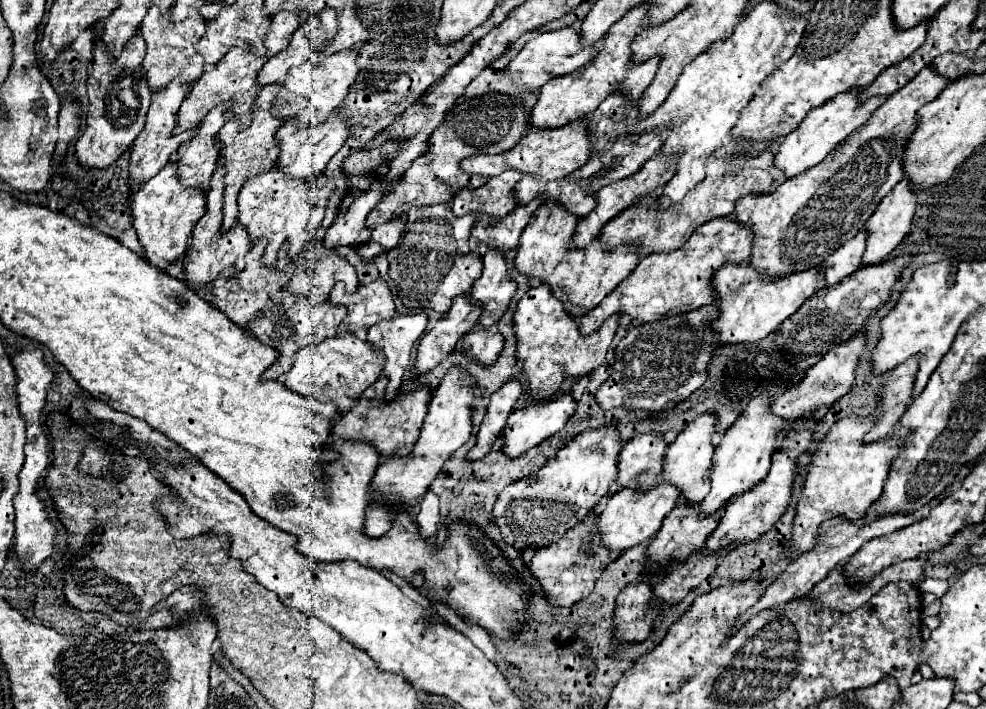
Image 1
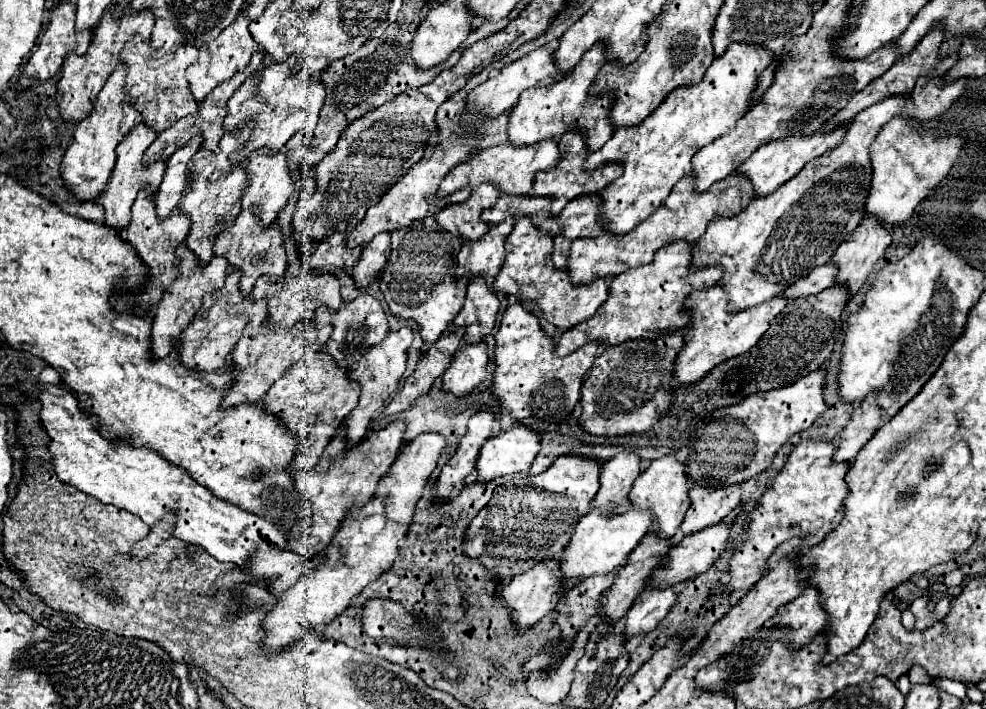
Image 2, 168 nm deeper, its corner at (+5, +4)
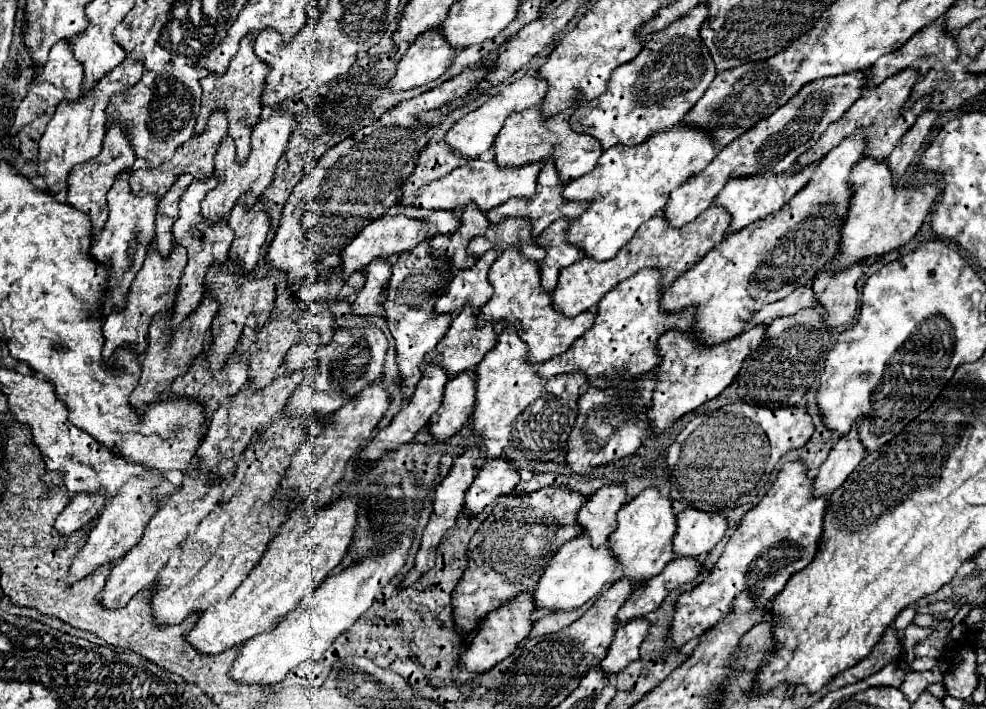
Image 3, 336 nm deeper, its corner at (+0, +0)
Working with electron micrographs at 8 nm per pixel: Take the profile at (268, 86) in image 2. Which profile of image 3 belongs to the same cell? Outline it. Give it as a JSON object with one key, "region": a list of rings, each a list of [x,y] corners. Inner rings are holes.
{"region":[[[272,108],[272,114],[268,120],[264,122],[258,122],[252,130],[252,148],[250,148],[250,158],[244,166],[238,166],[236,164],[236,148],[232,144],[232,140],[228,136],[224,136],[222,144],[220,144],[220,150],[216,154],[216,168],[214,168],[214,176],[218,178],[218,184],[216,188],[212,188],[204,200],[202,200],[202,208],[200,208],[200,214],[208,220],[208,224],[216,224],[220,220],[224,220],[230,210],[234,208],[236,200],[240,200],[242,194],[248,194],[248,208],[262,196],[262,192],[270,186],[272,178],[274,178],[274,170],[276,170],[276,164],[280,160],[280,156],[284,154],[286,146],[288,146],[288,138],[292,134],[292,130],[296,128],[296,120],[292,118],[292,114],[284,112],[284,110],[278,110],[278,108]]]}

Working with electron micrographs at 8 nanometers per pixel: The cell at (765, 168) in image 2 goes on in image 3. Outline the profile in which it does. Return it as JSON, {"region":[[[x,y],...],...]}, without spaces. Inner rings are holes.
{"region":[[[816,164],[804,168],[802,172],[796,172],[796,174],[776,174],[776,176],[768,174],[768,176],[750,176],[750,178],[730,180],[720,190],[720,194],[714,200],[714,206],[724,208],[730,214],[730,224],[728,224],[728,232],[726,234],[738,232],[738,230],[746,228],[748,224],[752,224],[756,220],[762,220],[762,218],[778,212],[784,204],[788,204],[792,200],[792,196],[798,190],[802,190],[810,182],[814,170],[816,170]]]}

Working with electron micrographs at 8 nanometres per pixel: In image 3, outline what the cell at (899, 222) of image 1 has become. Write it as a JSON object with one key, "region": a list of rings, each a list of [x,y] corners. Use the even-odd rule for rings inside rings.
{"region":[[[864,262],[846,268],[844,272],[820,272],[814,278],[812,290],[816,294],[818,306],[826,310],[826,326],[838,328],[854,320],[858,310],[858,292],[856,282],[862,276]]]}

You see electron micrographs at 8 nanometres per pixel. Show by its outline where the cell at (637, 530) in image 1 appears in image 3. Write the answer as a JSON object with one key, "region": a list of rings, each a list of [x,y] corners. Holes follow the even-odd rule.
{"region":[[[580,534],[578,538],[566,542],[550,560],[548,568],[542,572],[538,584],[530,592],[536,610],[548,612],[570,612],[584,606],[588,600],[596,598],[600,592],[610,588],[620,578],[620,568],[616,558],[608,552],[608,548],[594,550],[590,546],[590,538]]]}

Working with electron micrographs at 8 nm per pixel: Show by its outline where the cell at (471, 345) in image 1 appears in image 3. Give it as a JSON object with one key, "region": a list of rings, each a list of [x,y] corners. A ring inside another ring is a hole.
{"region":[[[462,372],[460,376],[446,382],[444,400],[440,410],[430,420],[430,434],[436,442],[446,442],[450,436],[458,434],[468,422],[474,408],[476,394],[476,372]]]}

